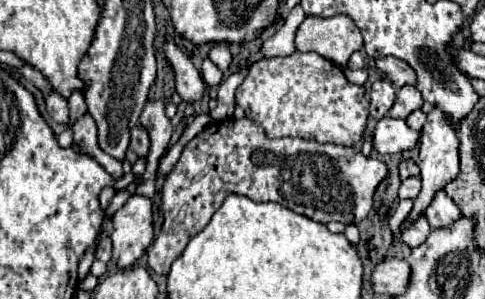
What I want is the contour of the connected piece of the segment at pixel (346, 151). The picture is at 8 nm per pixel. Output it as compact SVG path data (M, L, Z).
M250 118L212 122L184 146L180 160L174 164L172 172L164 180L164 188L162 188L164 224L158 236L154 236L152 246L148 246L146 250L148 266L156 274L168 274L170 264L182 254L188 240L208 224L208 220L220 208L220 204L228 194L244 194L254 202L278 202L322 224L328 224L332 220L342 224L360 224L372 210L374 192L386 176L388 176L388 168L382 160L366 158L362 152L350 146L320 144L316 140L304 140L304 138L268 138L264 128Z

